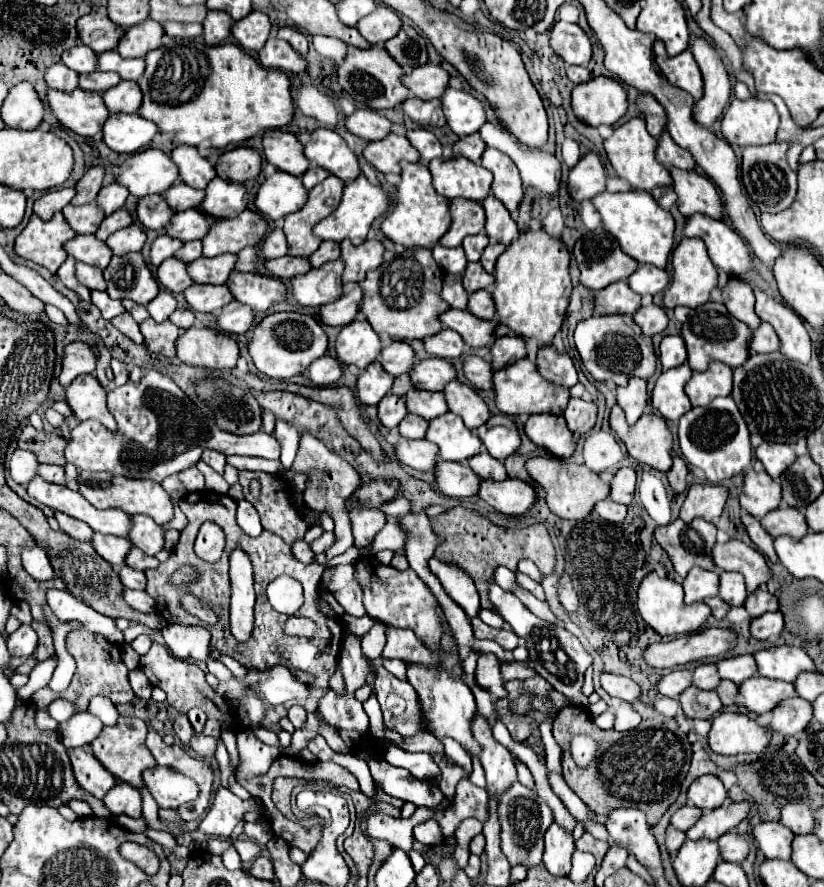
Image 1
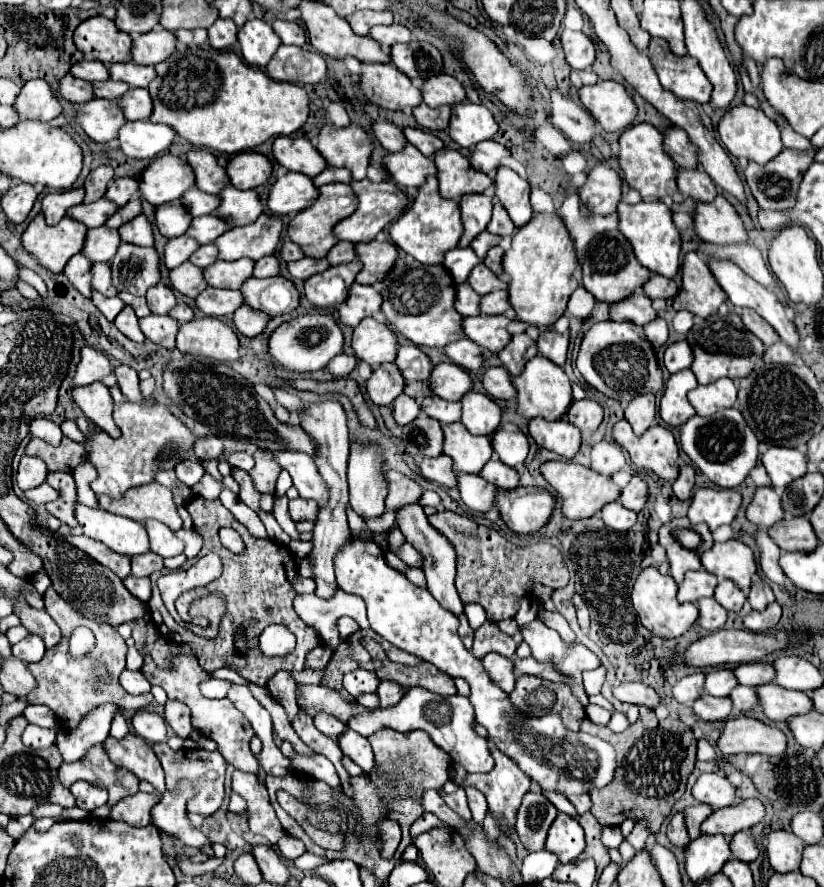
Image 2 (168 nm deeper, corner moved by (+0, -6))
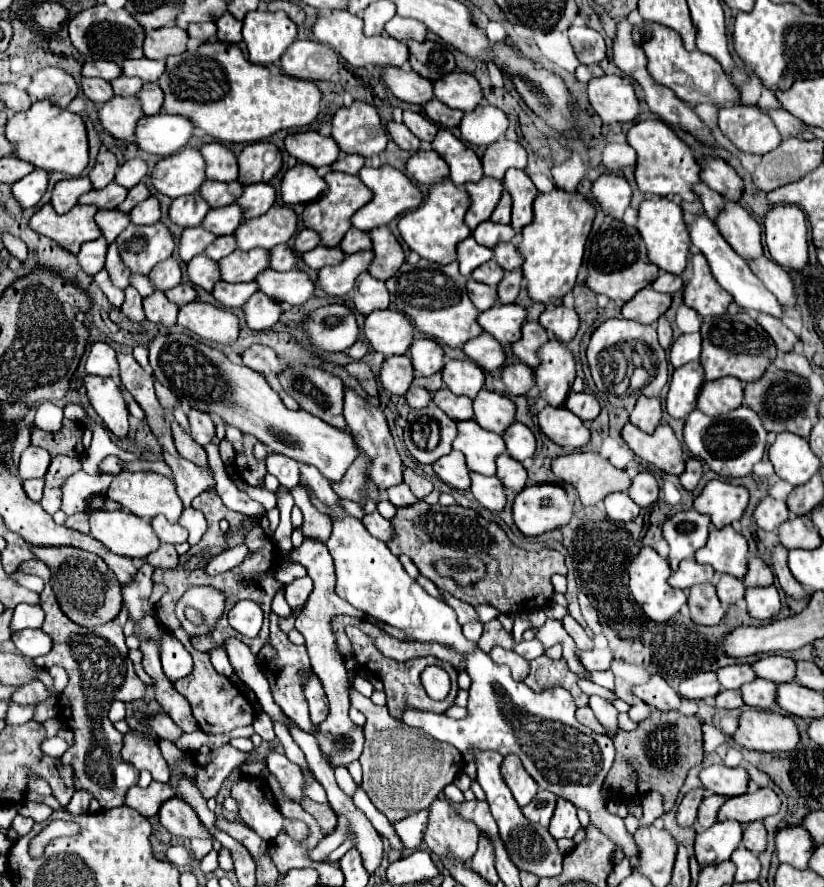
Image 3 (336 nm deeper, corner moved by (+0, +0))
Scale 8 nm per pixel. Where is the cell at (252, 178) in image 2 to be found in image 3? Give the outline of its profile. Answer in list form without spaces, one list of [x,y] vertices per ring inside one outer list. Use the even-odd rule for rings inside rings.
[[[270,142],[248,144],[238,154],[238,168],[240,168],[238,182],[242,186],[256,182],[270,182],[282,168],[282,154]]]

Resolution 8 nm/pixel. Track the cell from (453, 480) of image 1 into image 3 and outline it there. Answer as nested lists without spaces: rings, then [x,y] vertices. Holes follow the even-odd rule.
[[[470,472],[470,492],[474,494],[476,502],[492,512],[498,512],[504,508],[506,504],[506,496],[504,496],[504,486],[496,476],[482,476],[476,472]]]

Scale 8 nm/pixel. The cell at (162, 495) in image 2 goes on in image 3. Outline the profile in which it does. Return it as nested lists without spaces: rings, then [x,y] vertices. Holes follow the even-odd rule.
[[[120,472],[114,476],[114,482],[110,484],[110,488],[106,490],[106,496],[114,502],[118,502],[122,508],[130,510],[132,514],[144,518],[144,520],[152,520],[158,514],[164,514],[170,522],[178,522],[184,506],[176,494],[176,486],[172,480],[168,480],[162,474],[156,472]]]

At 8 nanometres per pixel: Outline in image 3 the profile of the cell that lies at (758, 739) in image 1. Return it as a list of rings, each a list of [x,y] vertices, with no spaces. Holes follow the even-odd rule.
[[[748,708],[740,714],[740,724],[732,740],[748,750],[786,752],[796,748],[800,736],[790,716],[772,710]]]

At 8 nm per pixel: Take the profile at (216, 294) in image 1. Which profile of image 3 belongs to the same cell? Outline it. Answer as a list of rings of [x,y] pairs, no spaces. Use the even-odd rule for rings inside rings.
[[[220,280],[220,282],[216,282],[212,296],[224,308],[240,308],[254,292],[256,292],[256,282],[228,284],[228,282]]]

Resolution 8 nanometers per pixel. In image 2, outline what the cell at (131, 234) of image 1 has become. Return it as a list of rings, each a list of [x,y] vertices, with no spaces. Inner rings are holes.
[[[140,214],[134,220],[130,220],[128,224],[124,224],[118,232],[120,232],[122,242],[140,244],[140,246],[152,246],[154,244],[152,224],[148,222],[148,218],[144,214]]]

